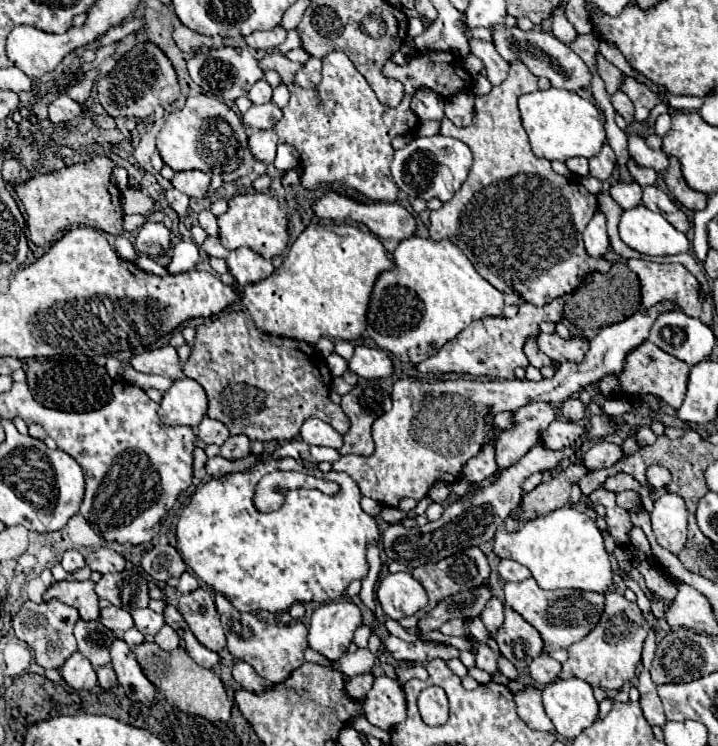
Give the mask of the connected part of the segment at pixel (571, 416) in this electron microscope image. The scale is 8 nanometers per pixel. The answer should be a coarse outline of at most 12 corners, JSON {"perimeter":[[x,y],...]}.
{"perimeter":[[578,398],[562,406],[562,416],[570,422],[586,418],[586,406]]}

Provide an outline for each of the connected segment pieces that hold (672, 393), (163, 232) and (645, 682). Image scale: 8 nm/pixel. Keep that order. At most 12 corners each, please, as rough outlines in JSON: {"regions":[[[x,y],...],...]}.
{"regions":[[[646,340],[618,378],[626,396],[654,394],[678,408],[688,364]],[[148,220],[134,246],[152,260],[170,250],[170,230]],[[646,668],[638,676],[640,706],[650,726],[668,722]]]}

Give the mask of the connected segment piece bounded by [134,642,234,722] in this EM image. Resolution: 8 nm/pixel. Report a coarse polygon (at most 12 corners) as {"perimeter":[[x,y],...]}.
{"perimeter":[[142,642],[146,678],[182,712],[228,722],[234,701],[184,648]]}

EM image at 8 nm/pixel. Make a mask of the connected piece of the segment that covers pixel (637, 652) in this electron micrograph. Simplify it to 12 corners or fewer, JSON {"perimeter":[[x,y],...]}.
{"perimeter":[[606,592],[600,622],[568,646],[558,678],[620,690],[638,674],[648,622]]}

